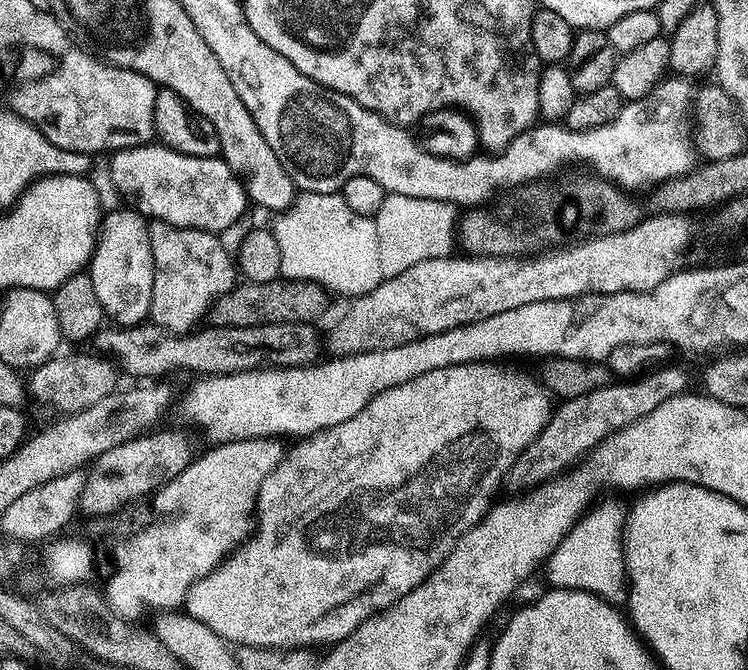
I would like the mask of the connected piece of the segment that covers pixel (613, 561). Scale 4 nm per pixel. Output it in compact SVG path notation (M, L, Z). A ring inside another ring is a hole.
M604 500L587 509L562 538L546 561L552 588L573 588L599 596L605 604L620 606L628 599L628 578L624 571L625 509Z

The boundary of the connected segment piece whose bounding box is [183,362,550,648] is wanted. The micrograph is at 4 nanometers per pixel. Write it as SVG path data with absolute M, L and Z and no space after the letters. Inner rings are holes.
M485 362L430 370L430 374L402 382L400 388L391 388L378 394L362 411L354 414L354 418L295 443L298 445L285 453L283 462L262 484L256 499L258 523L251 540L206 578L190 586L188 597L183 603L187 615L210 626L214 634L232 646L312 648L316 644L327 645L344 640L363 620L369 620L371 616L410 594L410 590L417 588L451 554L456 543L484 517L493 503L492 495L496 487L507 477L512 463L522 454L522 450L526 450L526 446L530 446L530 442L534 442L536 435L548 422L549 393L535 379L532 381L526 376L498 368L495 363Z

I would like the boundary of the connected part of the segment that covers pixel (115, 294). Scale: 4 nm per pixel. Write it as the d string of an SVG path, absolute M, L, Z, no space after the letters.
M123 207L103 213L96 237L96 249L92 251L90 261L90 275L94 291L98 293L98 302L102 302L105 317L120 326L145 323L149 319L150 298L154 294L154 254L150 250L149 221L135 208Z

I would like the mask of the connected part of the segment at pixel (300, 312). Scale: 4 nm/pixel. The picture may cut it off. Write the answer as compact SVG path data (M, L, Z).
M283 278L270 284L237 283L225 296L220 296L212 304L206 315L211 327L245 328L263 324L281 324L282 322L316 322L324 312L326 293L318 284L309 284L306 280L289 282Z

